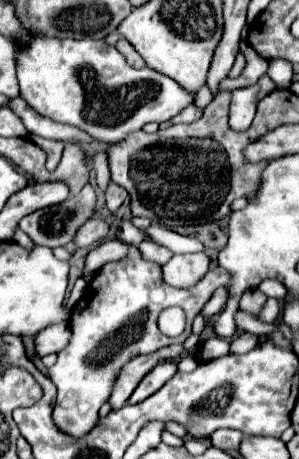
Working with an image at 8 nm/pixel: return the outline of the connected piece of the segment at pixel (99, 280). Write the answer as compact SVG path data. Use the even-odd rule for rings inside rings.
M127 244L129 252L121 260L107 262L89 282L83 298L71 312L73 338L49 368L49 378L57 386L57 402L53 408L53 422L69 436L85 436L97 424L99 408L107 402L117 370L139 354L155 352L169 344L183 344L191 334L193 318L201 312L205 302L221 286L231 286L231 274L223 268L211 268L203 280L191 288L171 288L163 284L163 272L157 262L145 260L135 244ZM151 306L179 306L187 314L187 328L177 338L167 338L157 330L157 316ZM155 340L155 342L141 342Z

